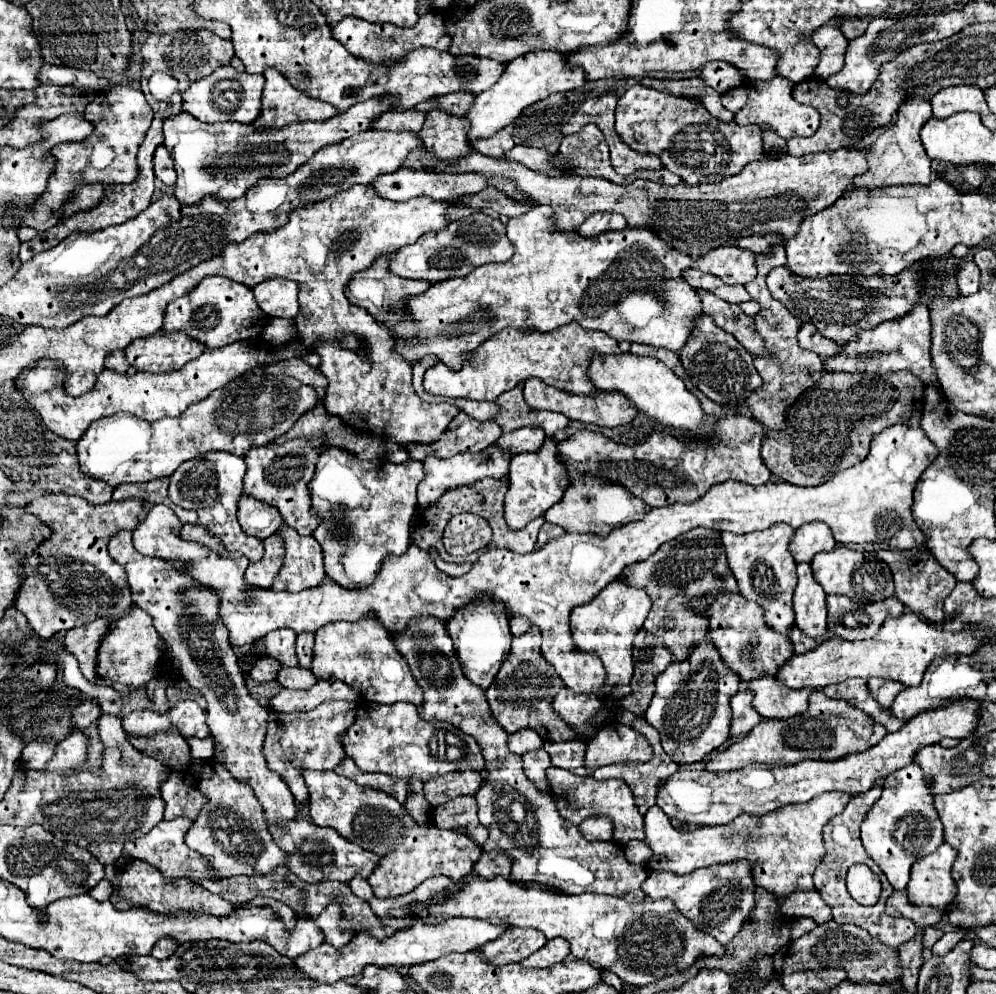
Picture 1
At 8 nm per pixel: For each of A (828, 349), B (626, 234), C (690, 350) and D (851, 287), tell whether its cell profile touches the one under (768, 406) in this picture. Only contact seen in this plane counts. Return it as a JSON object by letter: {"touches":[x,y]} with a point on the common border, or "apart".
{"A":{"touches":[803,347]},"B":{"touches":[756,269]},"C":{"touches":[758,375]},"D":{"touches":[777,299]}}

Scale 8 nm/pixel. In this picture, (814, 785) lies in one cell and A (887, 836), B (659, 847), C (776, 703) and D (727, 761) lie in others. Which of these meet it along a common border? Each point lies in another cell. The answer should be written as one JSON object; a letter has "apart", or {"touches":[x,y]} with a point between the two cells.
{"A":{"touches":[894,771]},"B":{"touches":[777,809]},"C":"apart","D":{"touches":[796,763]}}

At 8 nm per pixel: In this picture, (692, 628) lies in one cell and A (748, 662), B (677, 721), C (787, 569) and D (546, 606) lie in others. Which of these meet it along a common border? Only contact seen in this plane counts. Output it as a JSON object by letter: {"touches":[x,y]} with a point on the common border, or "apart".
{"A":{"touches":[701,613]},"B":{"touches":[693,650]},"C":{"touches":[727,562]},"D":{"touches":[669,541]}}

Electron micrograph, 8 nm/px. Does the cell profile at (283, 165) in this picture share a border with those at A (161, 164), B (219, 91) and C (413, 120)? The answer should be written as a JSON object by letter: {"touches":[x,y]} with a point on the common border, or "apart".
{"A":{"touches":[173,163]},"B":{"touches":[214,122]},"C":{"touches":[377,116]}}

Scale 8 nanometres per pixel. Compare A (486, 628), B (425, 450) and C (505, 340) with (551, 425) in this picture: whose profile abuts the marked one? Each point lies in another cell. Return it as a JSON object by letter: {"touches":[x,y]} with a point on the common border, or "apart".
{"A":"apart","B":{"touches":[498,425]},"C":{"touches":[507,391]}}

